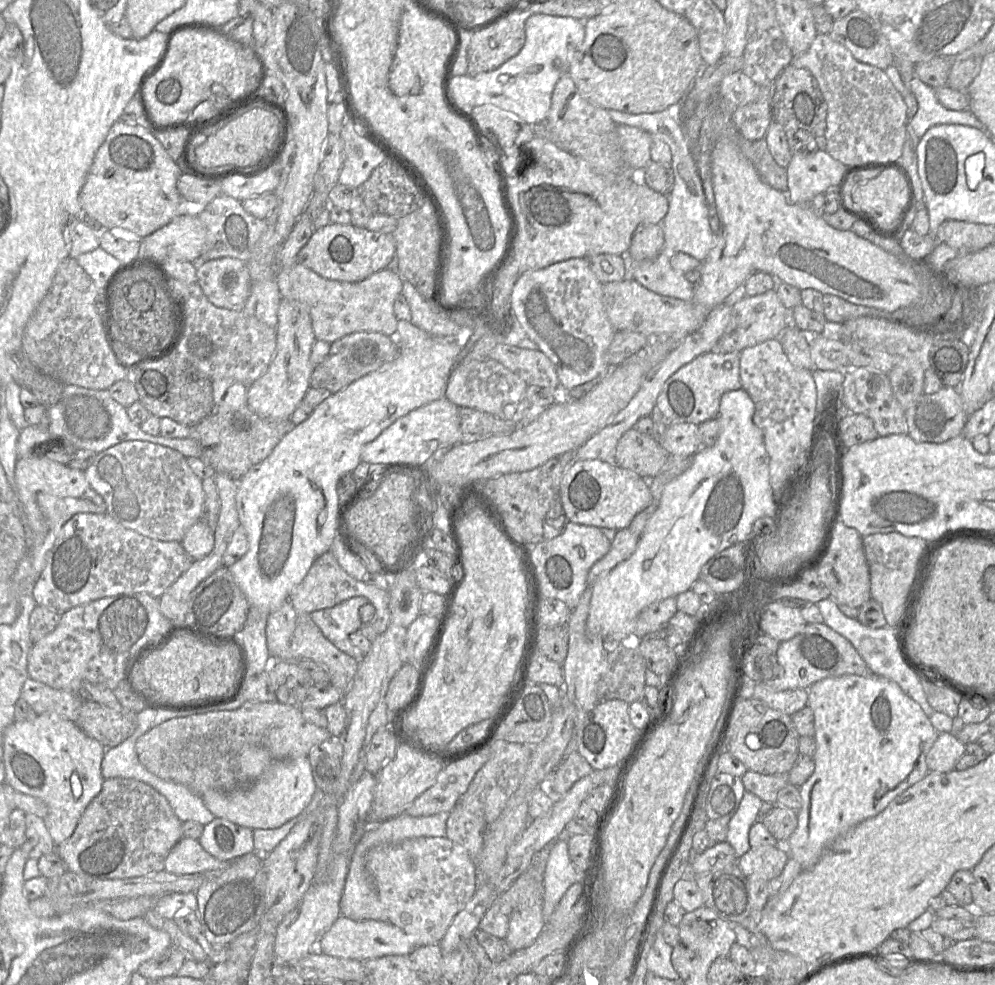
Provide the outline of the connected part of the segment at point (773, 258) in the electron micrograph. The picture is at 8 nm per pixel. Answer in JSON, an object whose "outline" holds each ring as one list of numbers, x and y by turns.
{"outline":[[723,139,713,147,711,153,712,183,715,195,715,204,718,217,720,219,720,229,715,236,715,246,709,252,706,259,701,264,701,278,695,285,692,302,703,308,707,315,716,306,724,303,726,298,740,285,744,285,745,280,750,274,756,271,762,271,772,275,778,282,785,282,797,287,799,290,811,288,822,294,835,295,850,303,876,308,886,313,894,312,900,308,907,307,916,302,930,302,937,293,945,293,941,280,931,271,924,269,925,278,922,278,914,269,901,263,895,256,889,254,882,248,876,246,870,241,859,237,852,230,841,231,829,226,822,217,814,214,808,205,793,204,786,201,783,192,778,191,762,181,754,165,741,153,738,146,729,139]]}

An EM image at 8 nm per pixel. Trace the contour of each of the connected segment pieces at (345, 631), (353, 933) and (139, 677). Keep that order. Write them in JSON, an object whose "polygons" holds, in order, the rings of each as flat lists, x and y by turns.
{"polygons":[[[355,596,333,607,314,611,309,616,339,650,356,660,362,660,366,654,352,644,350,635,361,629,363,624,359,608,367,603,369,600,366,597]],[[340,916,320,938,316,950,328,956,365,962,388,955,409,956,416,948,406,933,390,922,353,920]],[[179,633,164,648,131,663,127,682,152,704,191,703,231,695,238,674,239,651,234,644,210,645]]]}

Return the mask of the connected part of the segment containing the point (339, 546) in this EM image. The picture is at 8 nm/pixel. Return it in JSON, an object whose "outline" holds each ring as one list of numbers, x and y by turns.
{"outline":[[336,535,330,550,339,565,356,580,374,585,378,588,389,590,391,579,384,575,375,574,368,571,359,559,349,552,343,545,340,538]]}

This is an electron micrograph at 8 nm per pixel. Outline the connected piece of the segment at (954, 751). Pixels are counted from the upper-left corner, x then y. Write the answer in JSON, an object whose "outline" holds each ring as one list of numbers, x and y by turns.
{"outline":[[939,733,926,754,928,773,947,773,965,753,965,745,951,733]]}

